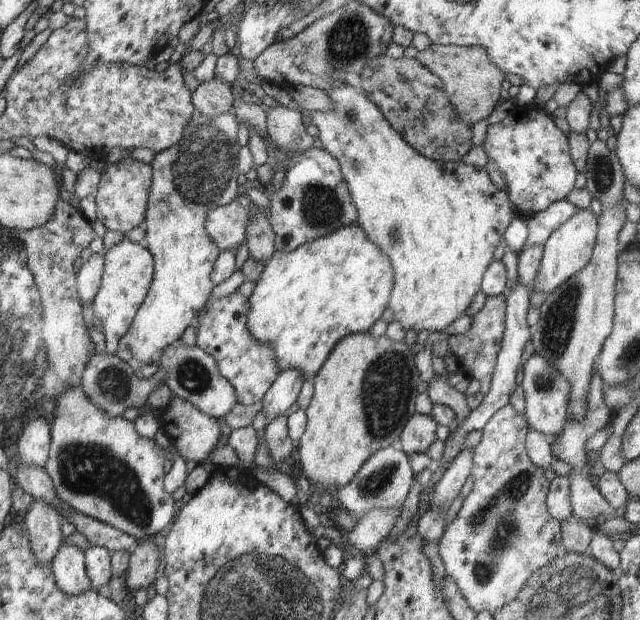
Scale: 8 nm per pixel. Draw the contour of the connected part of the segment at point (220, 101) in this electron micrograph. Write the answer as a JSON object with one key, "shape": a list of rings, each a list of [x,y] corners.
{"shape":[[[216,77],[200,83],[198,88],[190,94],[196,112],[207,117],[232,112],[234,97],[232,97],[231,87],[231,84],[222,82]]]}

